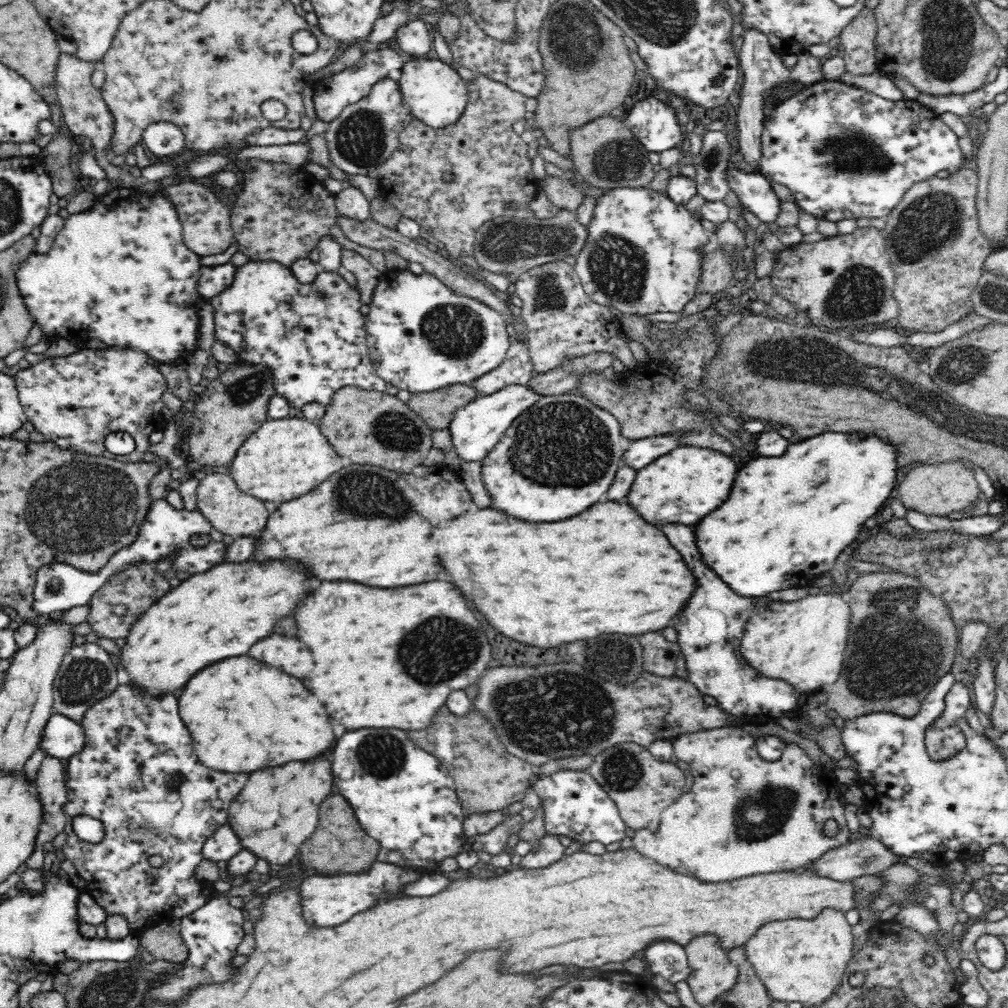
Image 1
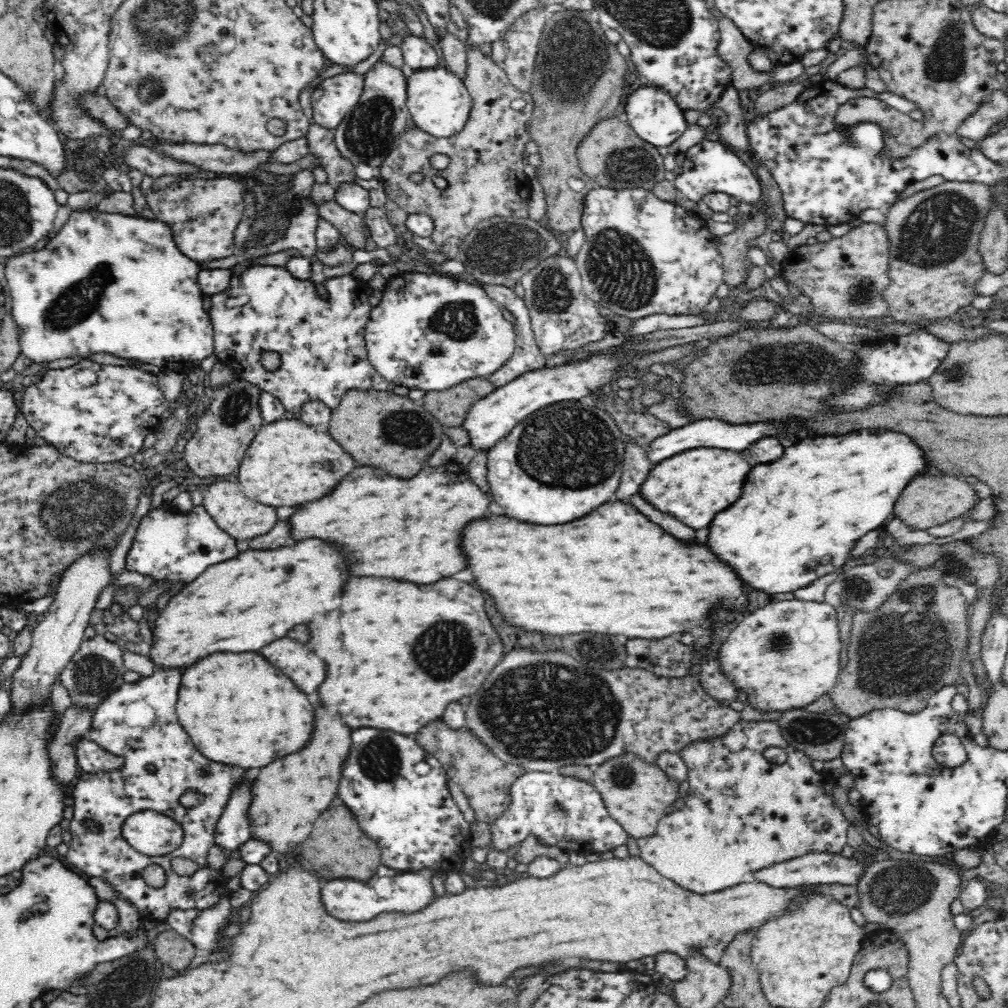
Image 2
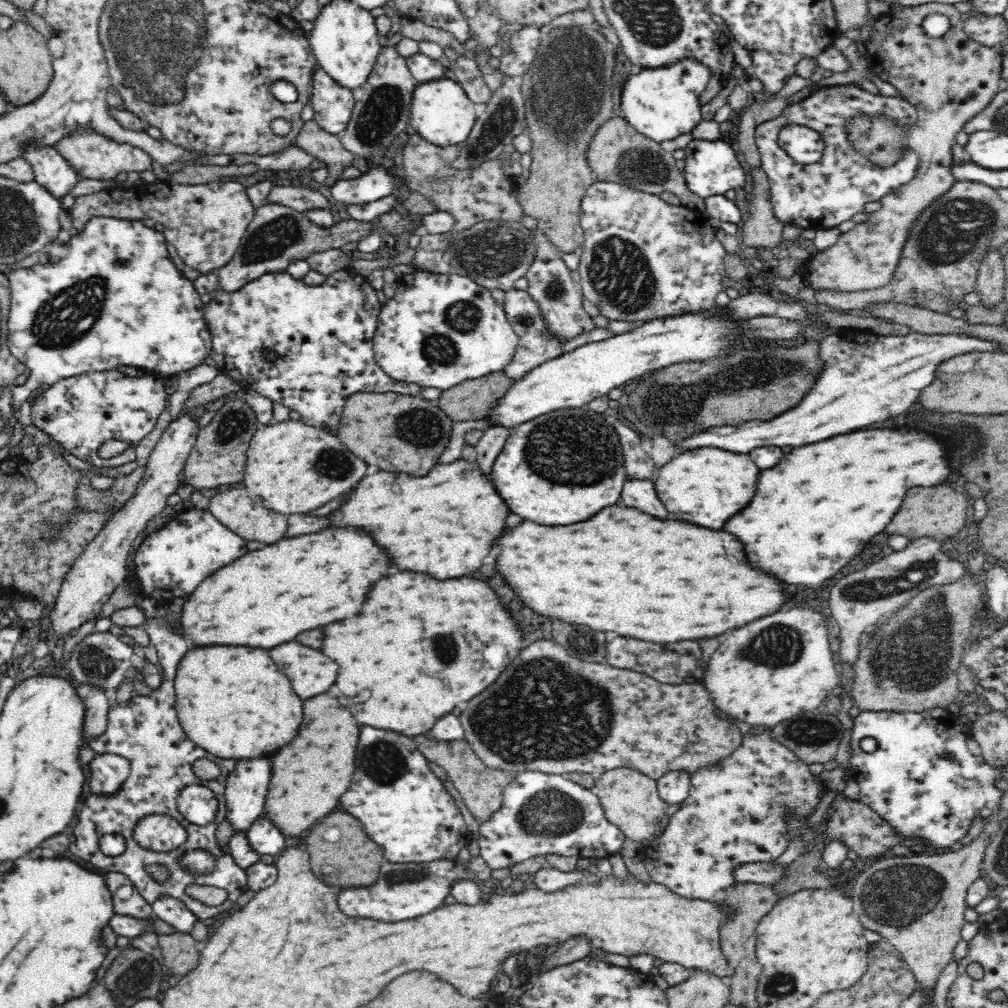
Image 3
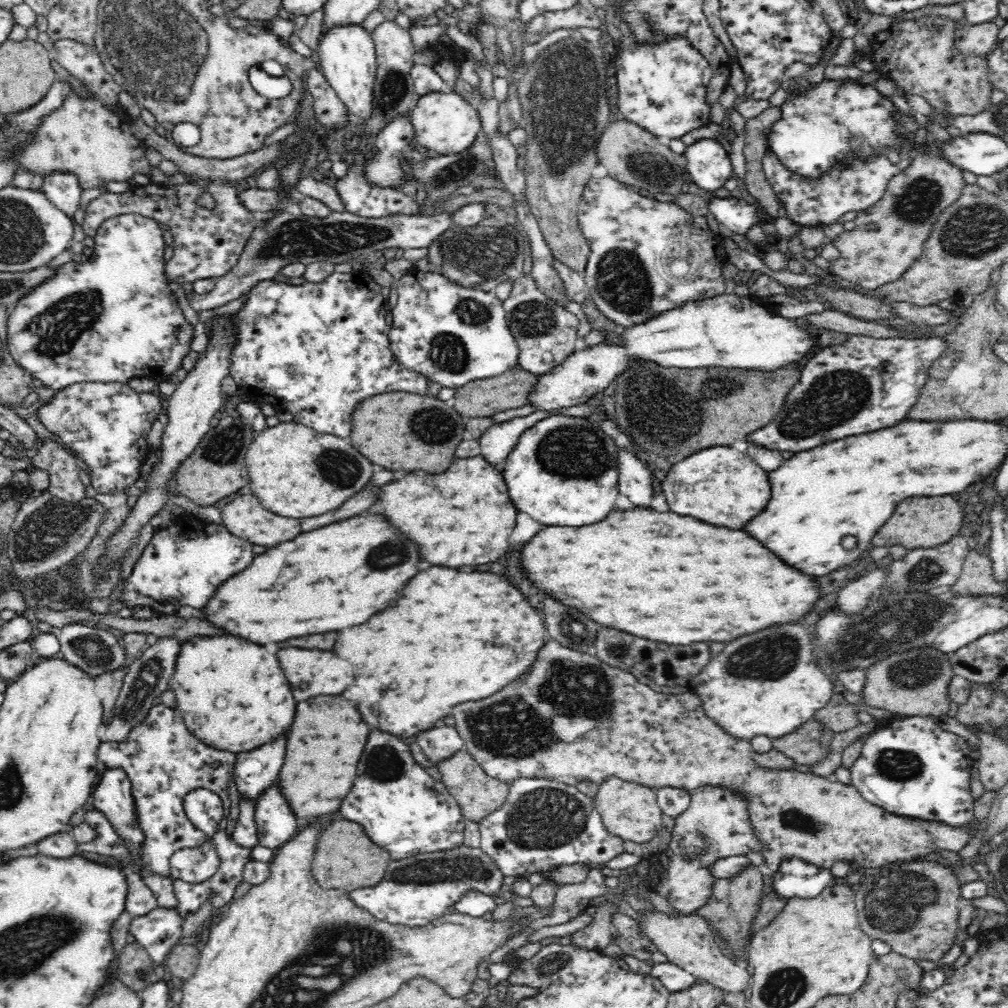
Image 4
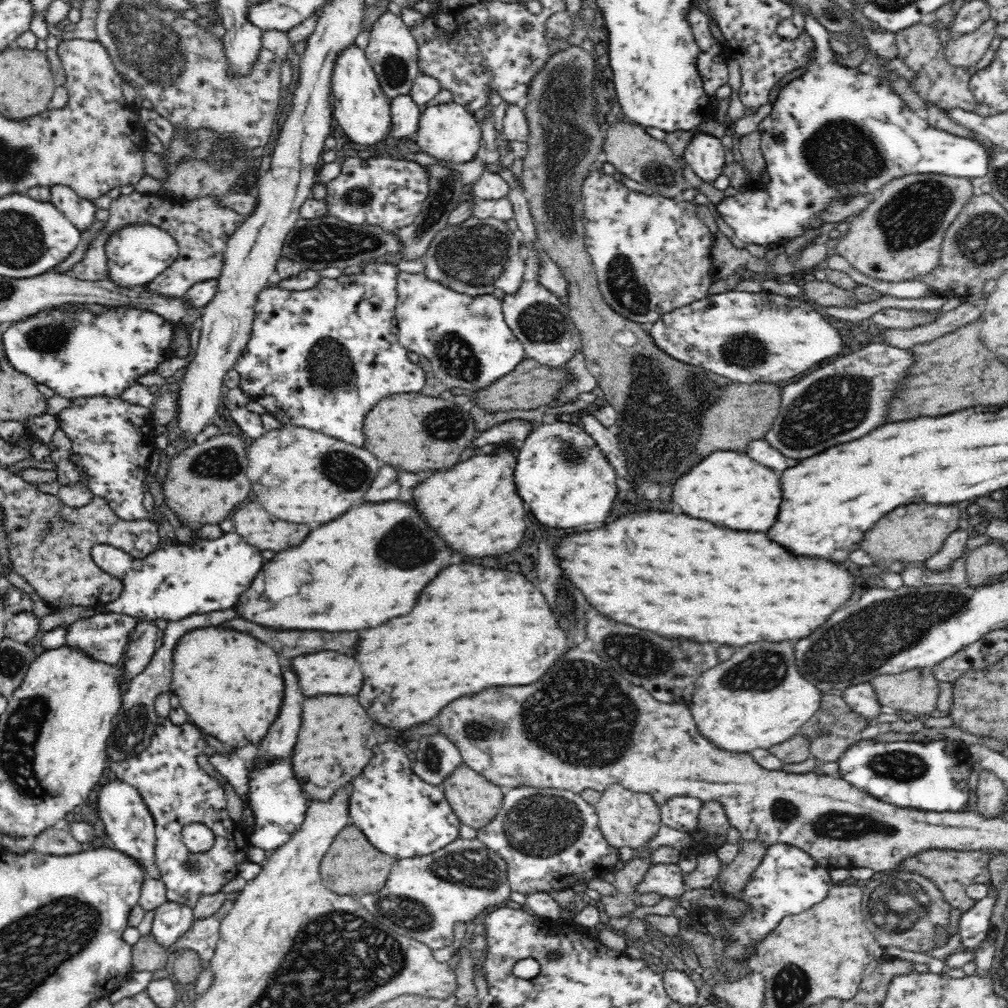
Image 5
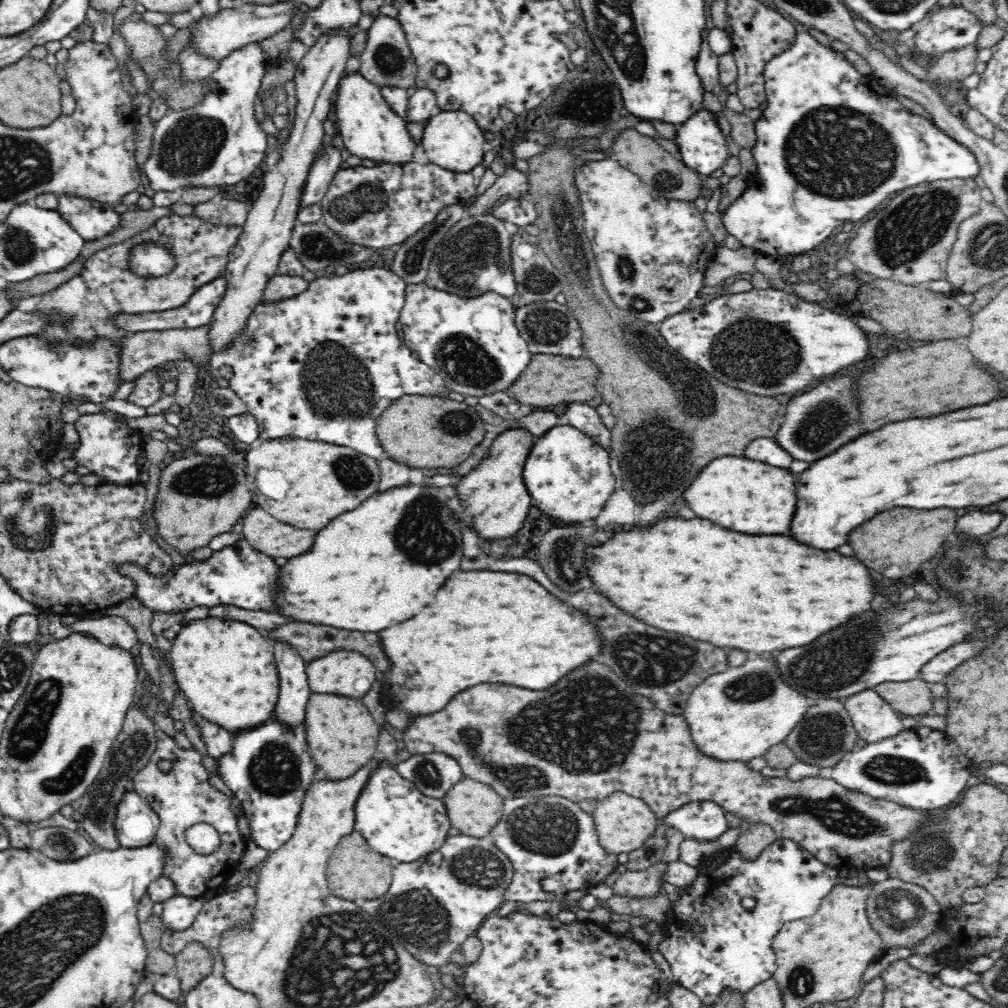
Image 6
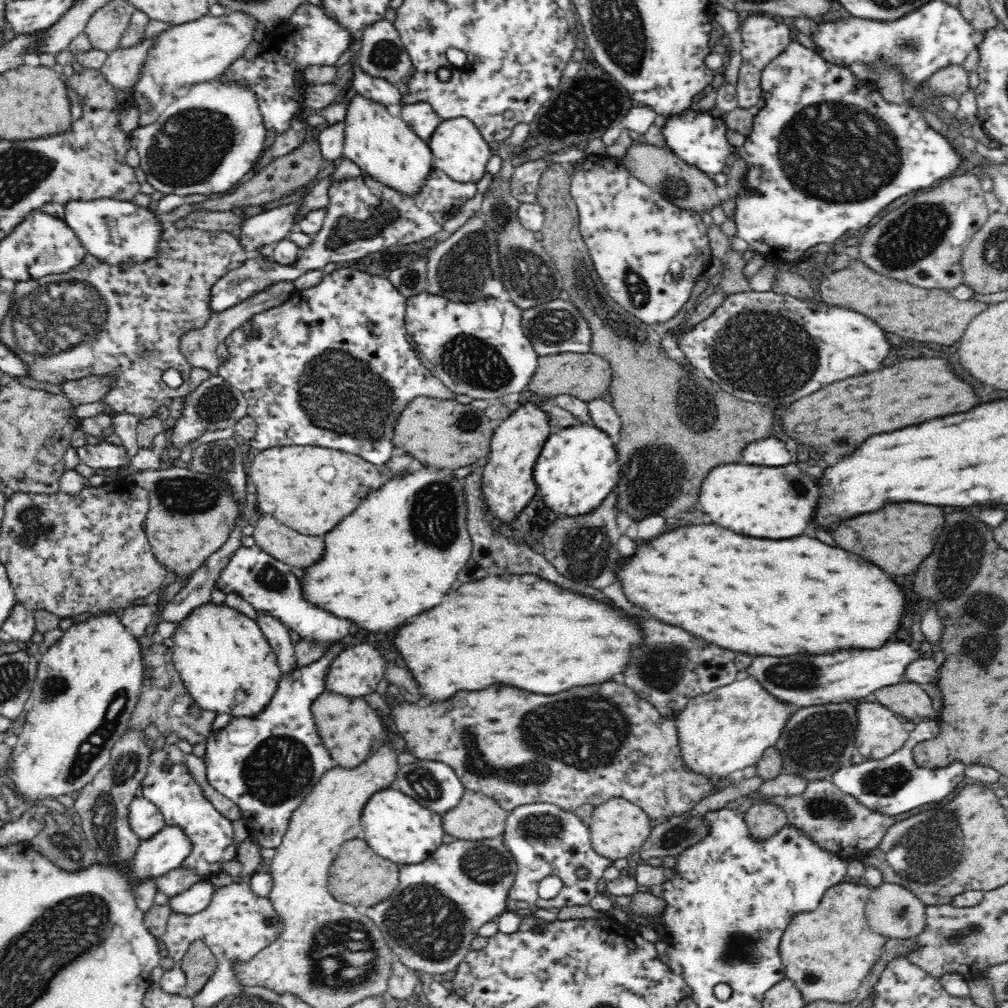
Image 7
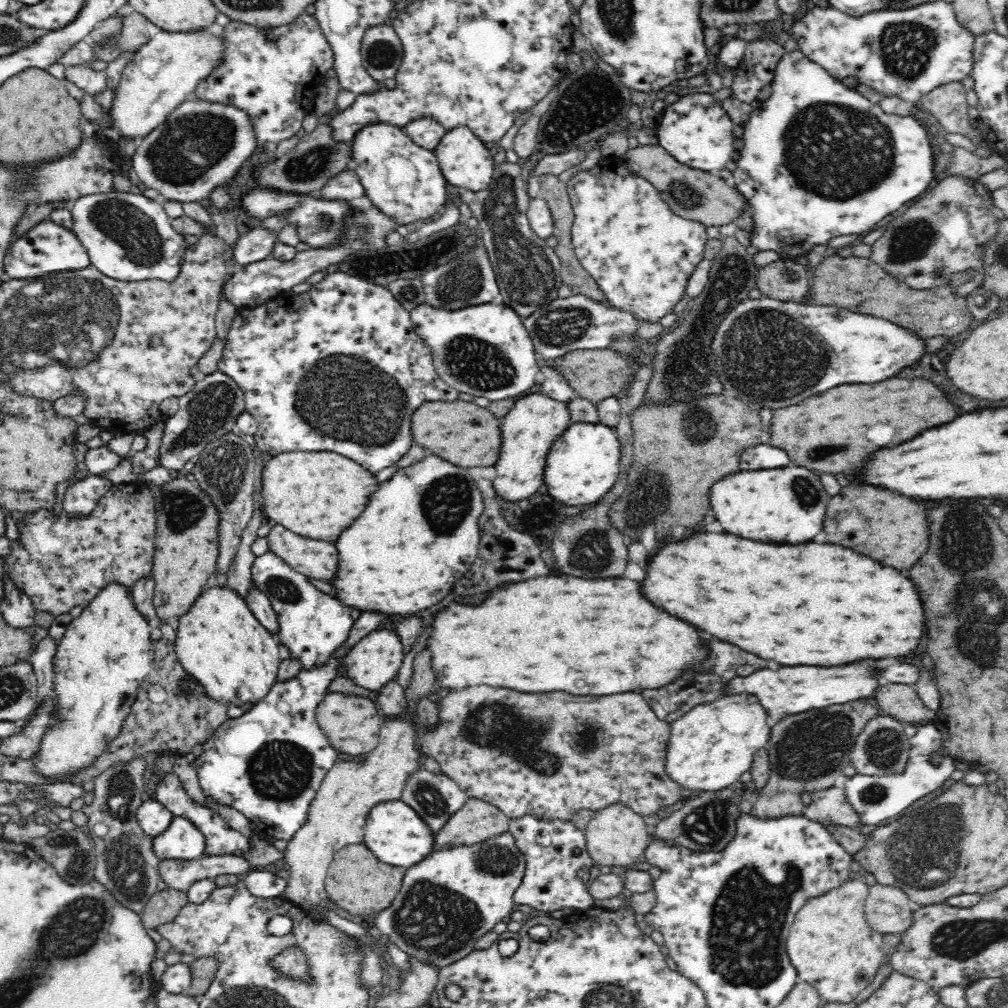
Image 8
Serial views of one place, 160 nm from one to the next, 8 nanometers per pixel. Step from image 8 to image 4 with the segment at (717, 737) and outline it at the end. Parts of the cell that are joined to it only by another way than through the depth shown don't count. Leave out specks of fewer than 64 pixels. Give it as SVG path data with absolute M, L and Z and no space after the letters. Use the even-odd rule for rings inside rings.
M802 622L742 636L726 644L724 652L710 660L710 664L696 676L694 684L707 718L714 720L734 739L746 741L751 741L754 736L764 735L772 740L793 733L813 719L815 712L824 708L834 694L833 679L826 676L814 660L810 634L804 632Z

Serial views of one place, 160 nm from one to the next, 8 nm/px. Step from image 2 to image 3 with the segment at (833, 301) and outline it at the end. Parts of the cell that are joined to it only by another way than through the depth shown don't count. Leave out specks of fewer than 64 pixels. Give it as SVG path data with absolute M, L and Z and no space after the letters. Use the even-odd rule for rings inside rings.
M930 3L905 7L902 12L888 12L874 24L865 43L868 70L880 80L893 84L898 95L916 108L919 117L907 133L903 129L894 129L892 121L886 117L856 117L847 126L849 139L863 157L883 167L896 163L901 158L902 146L909 146L907 150L918 155L918 170L910 182L900 184L879 200L879 210L842 233L832 248L820 251L810 258L803 270L799 270L806 284L813 289L854 292L888 284L918 217L934 201L950 192L958 181L951 173L954 165L950 148L964 124L985 110L999 94L1002 68L1002 47L988 48L966 37L960 16L962 13L953 5ZM929 14L948 16L951 28L946 36L929 38L924 34L922 22Z

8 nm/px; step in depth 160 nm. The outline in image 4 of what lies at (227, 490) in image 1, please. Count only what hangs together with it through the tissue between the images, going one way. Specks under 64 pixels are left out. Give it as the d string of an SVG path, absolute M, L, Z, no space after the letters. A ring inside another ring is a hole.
M238 496L222 506L223 525L238 538L258 546L276 546L286 540L294 540L302 528L298 520L272 514L250 496Z

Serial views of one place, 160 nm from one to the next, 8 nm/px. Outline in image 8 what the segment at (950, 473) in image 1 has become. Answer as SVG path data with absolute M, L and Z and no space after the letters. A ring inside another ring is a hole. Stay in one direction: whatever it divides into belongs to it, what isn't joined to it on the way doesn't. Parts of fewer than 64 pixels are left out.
M846 486L840 494L832 496L826 510L824 532L826 542L842 544L898 570L914 566L928 548L928 522L924 506L912 502L906 496L876 486ZM850 514L856 516L856 520L852 520L852 524L856 524L854 528L850 526ZM888 528L890 534L886 536Z

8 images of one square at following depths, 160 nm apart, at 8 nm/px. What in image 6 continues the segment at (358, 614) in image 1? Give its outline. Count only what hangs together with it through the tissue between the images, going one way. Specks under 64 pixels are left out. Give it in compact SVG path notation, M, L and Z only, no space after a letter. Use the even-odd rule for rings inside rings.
M454 572L438 592L438 598L428 608L408 622L390 626L380 632L386 654L392 660L390 676L384 678L384 706L404 708L412 715L432 715L446 706L458 692L482 684L500 682L530 690L546 690L572 670L588 664L600 654L602 636L598 628L586 620L586 614L564 606L544 586L524 574L512 572Z

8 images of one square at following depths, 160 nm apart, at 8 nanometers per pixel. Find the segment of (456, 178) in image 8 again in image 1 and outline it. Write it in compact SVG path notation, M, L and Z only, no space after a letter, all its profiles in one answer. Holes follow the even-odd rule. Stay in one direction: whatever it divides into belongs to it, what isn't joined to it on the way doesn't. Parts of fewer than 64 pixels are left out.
M412 59L405 62L400 70L399 89L407 110L422 123L441 129L453 125L464 113L469 103L466 82L448 63L440 59Z

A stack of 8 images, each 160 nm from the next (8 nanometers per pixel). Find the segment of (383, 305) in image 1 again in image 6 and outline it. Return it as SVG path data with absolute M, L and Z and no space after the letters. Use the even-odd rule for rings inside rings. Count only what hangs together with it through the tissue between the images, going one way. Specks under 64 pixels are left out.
M425 282L407 284L405 303L399 314L404 331L404 342L415 355L432 367L448 385L449 391L464 396L486 396L495 392L506 392L526 370L533 355L528 343L521 337L515 323L516 306L511 299L488 291L476 297L461 297L449 292L430 288Z

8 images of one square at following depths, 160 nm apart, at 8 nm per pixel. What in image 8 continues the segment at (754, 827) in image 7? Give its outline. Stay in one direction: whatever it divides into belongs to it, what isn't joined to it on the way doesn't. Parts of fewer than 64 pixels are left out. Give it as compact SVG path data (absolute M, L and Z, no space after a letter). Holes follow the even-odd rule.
M858 699L844 704L833 704L824 708L793 714L778 722L770 730L770 740L764 746L768 751L768 762L770 763L770 776L766 784L759 790L759 794L750 797L753 806L752 816L774 818L778 816L802 815L803 808L802 793L813 793L834 787L838 778L844 774L846 766L851 764L851 752L858 735L866 728L870 720L880 716L880 709L871 699Z

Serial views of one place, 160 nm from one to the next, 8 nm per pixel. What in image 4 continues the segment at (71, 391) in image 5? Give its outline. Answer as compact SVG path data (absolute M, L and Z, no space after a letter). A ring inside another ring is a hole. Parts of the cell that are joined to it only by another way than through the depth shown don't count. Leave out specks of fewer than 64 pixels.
M127 214L109 218L99 227L94 237L94 255L88 260L72 260L57 268L57 273L41 285L38 285L32 294L22 298L9 313L7 320L7 343L12 358L16 364L28 371L34 378L38 378L50 390L62 390L76 383L120 383L128 385L132 378L148 378L148 380L166 379L182 364L182 358L190 352L190 344L194 340L194 329L186 321L182 309L176 305L173 287L168 284L165 275L164 259L167 248L164 242L164 231L157 220L141 214Z

